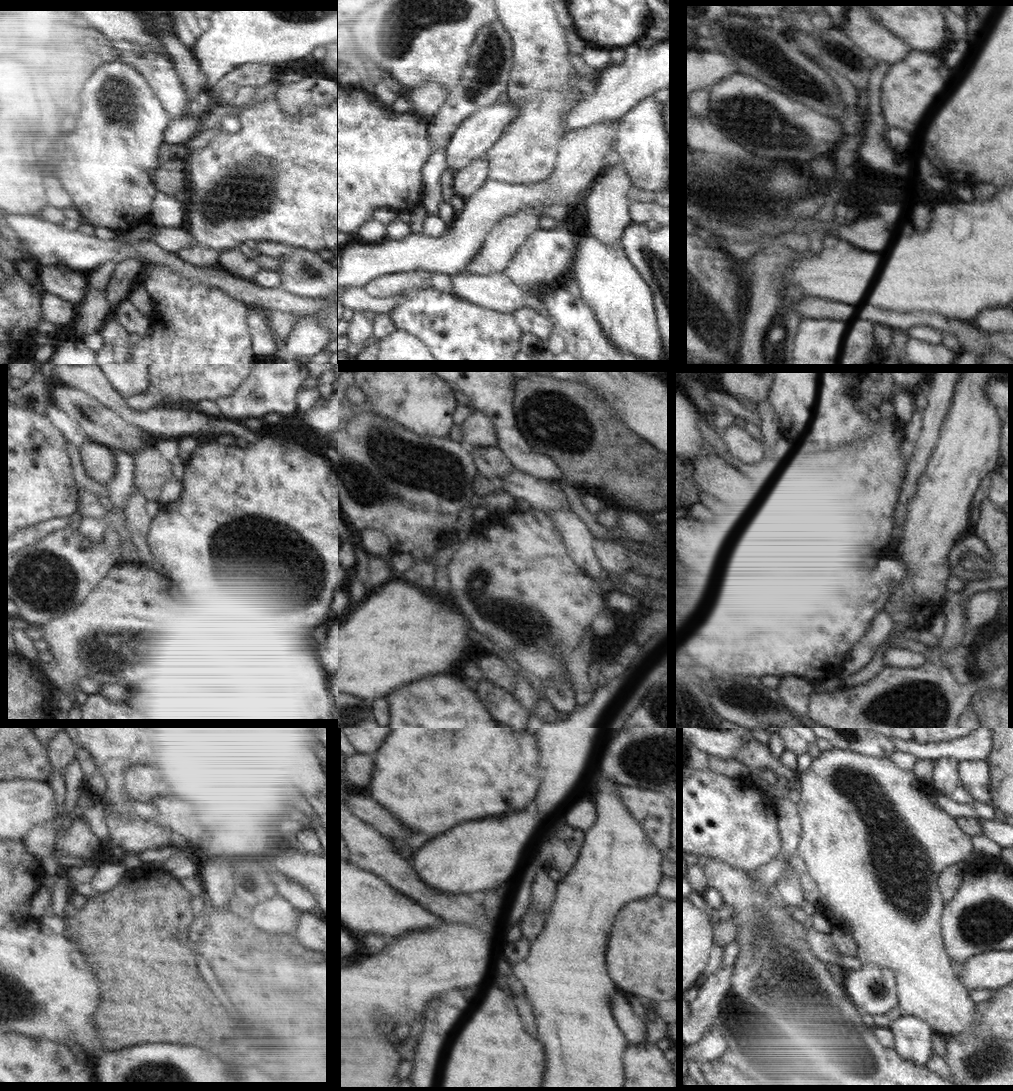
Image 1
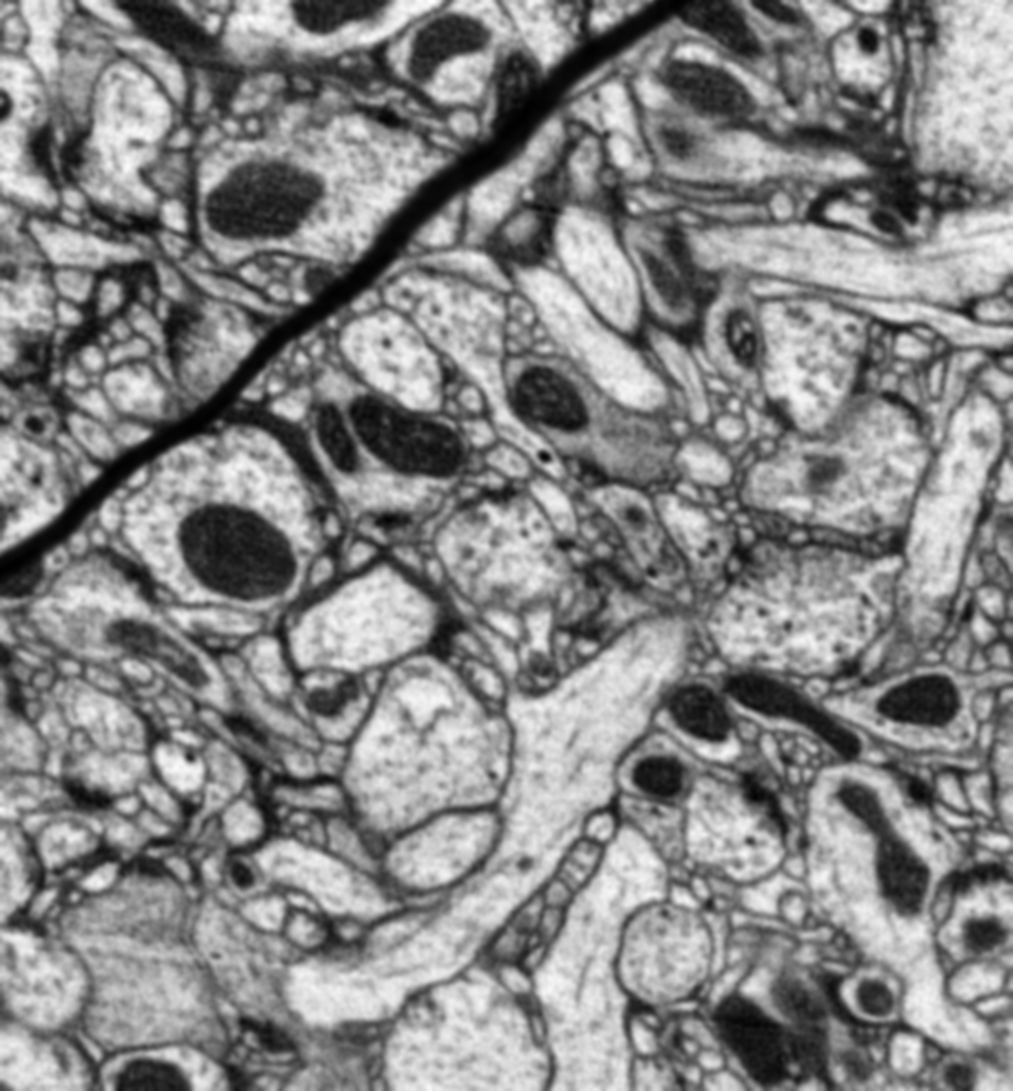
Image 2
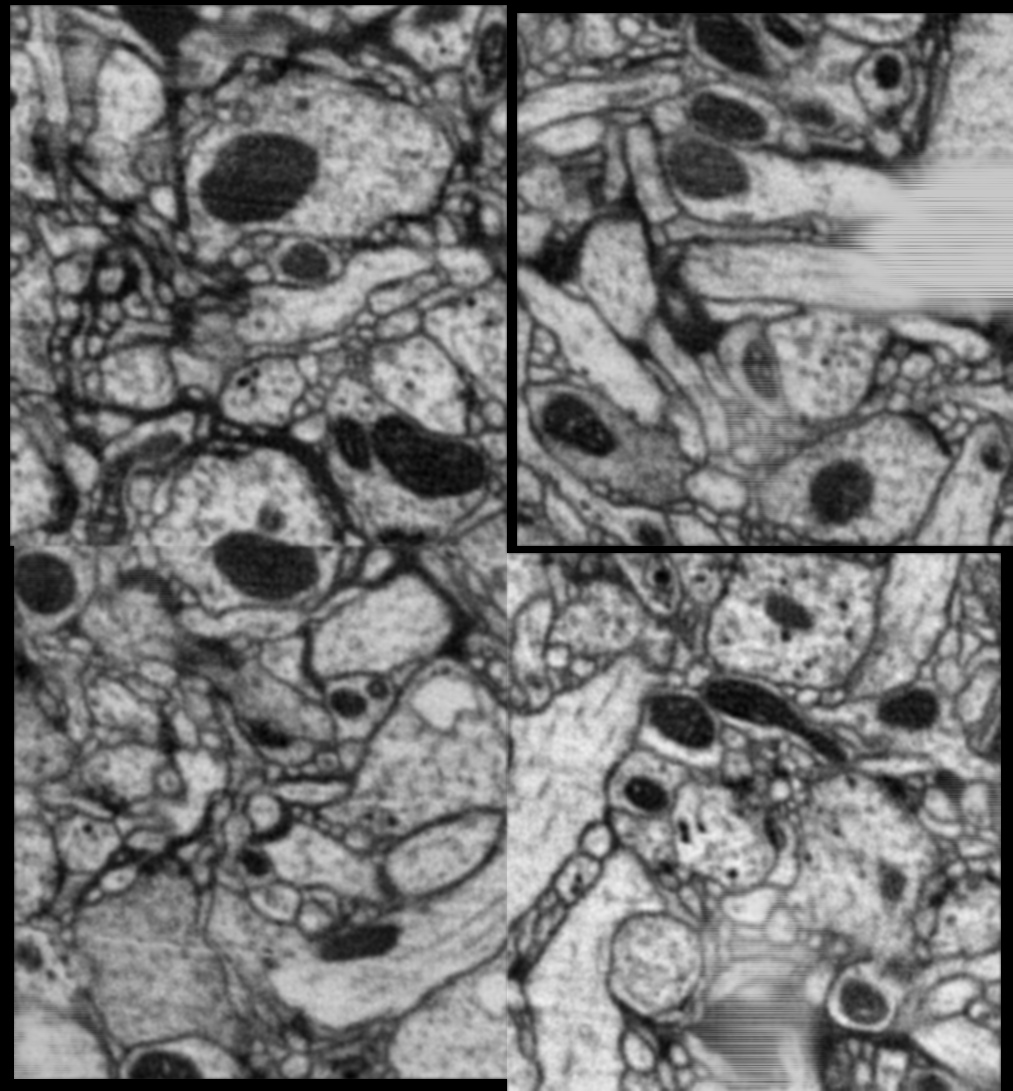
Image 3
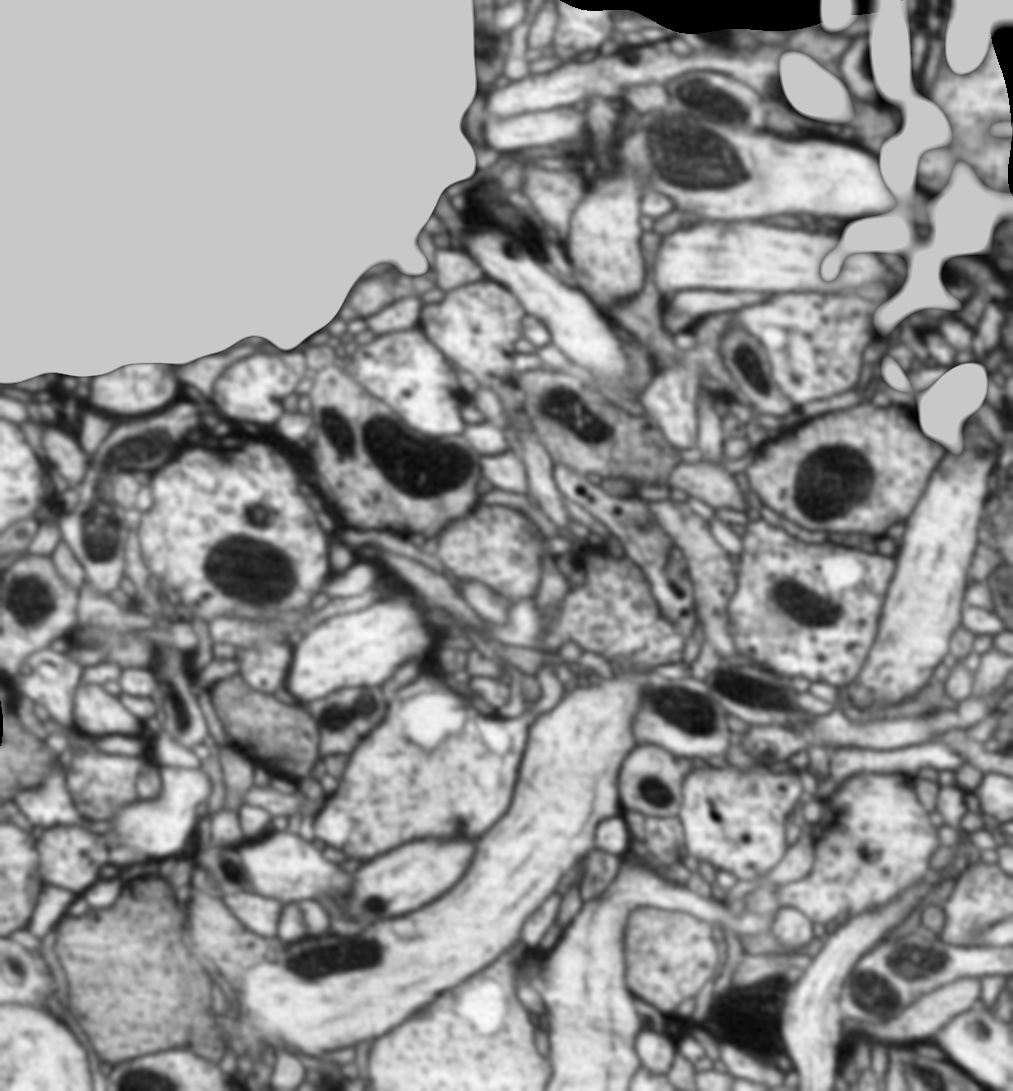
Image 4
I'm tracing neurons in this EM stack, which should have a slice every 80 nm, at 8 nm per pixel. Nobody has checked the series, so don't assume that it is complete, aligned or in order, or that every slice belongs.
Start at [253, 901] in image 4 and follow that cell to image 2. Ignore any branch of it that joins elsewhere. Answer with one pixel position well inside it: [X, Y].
[272, 914]

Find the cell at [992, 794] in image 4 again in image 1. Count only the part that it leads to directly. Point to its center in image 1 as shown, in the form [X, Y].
[975, 775]

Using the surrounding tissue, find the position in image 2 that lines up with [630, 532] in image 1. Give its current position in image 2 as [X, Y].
[615, 507]

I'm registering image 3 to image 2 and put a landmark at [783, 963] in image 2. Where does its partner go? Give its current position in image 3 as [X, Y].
[771, 972]

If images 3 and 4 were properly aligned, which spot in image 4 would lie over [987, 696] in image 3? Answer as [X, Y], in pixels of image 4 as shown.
[1000, 689]

